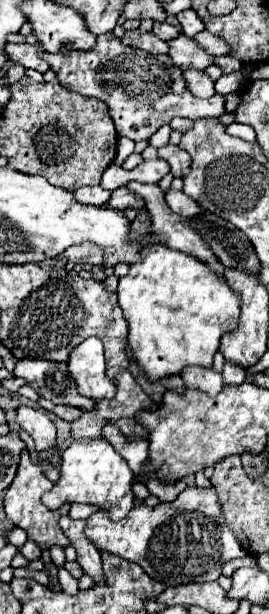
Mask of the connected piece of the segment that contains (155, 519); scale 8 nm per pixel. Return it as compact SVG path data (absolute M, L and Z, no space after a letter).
M191 487L185 489L173 503L133 507L123 521L111 521L105 511L97 511L87 519L85 537L99 551L107 551L141 565L151 579L161 581L167 587L205 583L219 579L223 563L247 555L219 515L221 509L215 489Z

